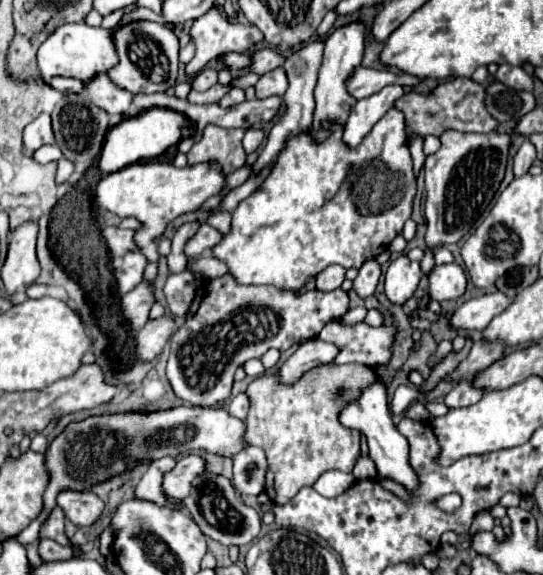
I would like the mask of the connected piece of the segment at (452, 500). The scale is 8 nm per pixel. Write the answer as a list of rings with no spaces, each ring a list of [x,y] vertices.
[[[448,493],[448,495],[444,495],[444,497],[440,497],[440,499],[434,501],[434,505],[438,509],[446,511],[446,513],[454,513],[460,507],[460,503],[462,503],[462,499],[460,499],[458,493]]]

